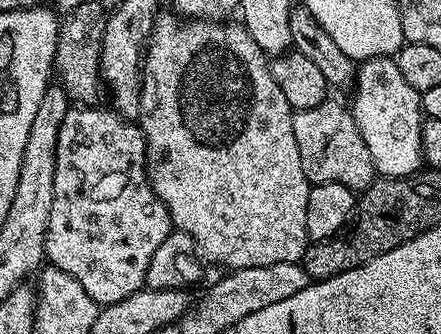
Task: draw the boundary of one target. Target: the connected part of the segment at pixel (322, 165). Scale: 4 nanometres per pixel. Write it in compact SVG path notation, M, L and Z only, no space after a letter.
M325 100L318 104L318 108L306 108L293 113L294 140L298 140L298 156L302 156L302 172L306 172L309 183L337 182L354 192L362 192L378 177L374 160L370 160L370 148L366 148L366 140L362 140L362 132L358 132L351 109L345 103L343 106L340 102L332 101Z

